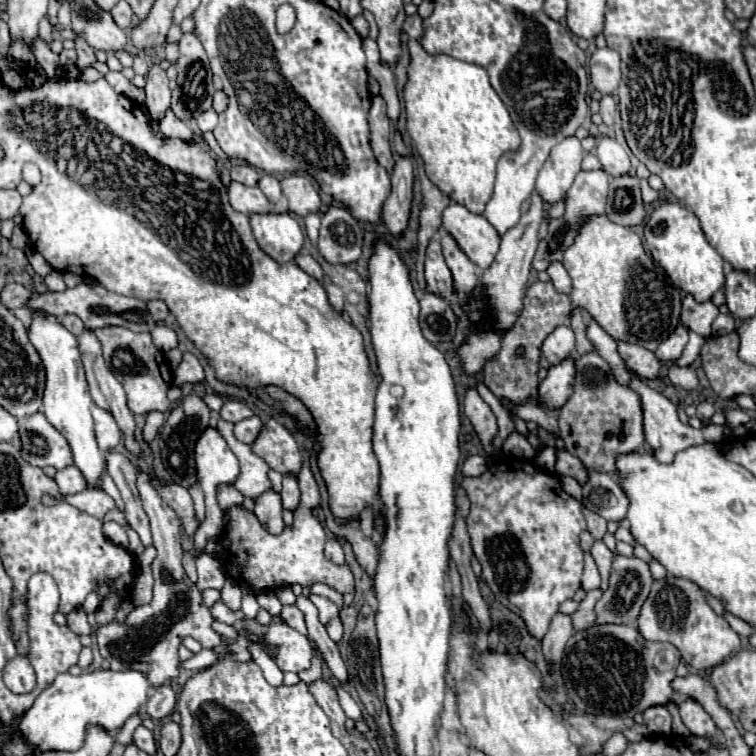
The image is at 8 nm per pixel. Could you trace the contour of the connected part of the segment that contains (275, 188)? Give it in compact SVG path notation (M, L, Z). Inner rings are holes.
M262 174L262 178L258 180L258 188L262 188L262 192L266 194L266 198L270 202L278 202L282 198L282 190L280 190L280 180L272 174Z

